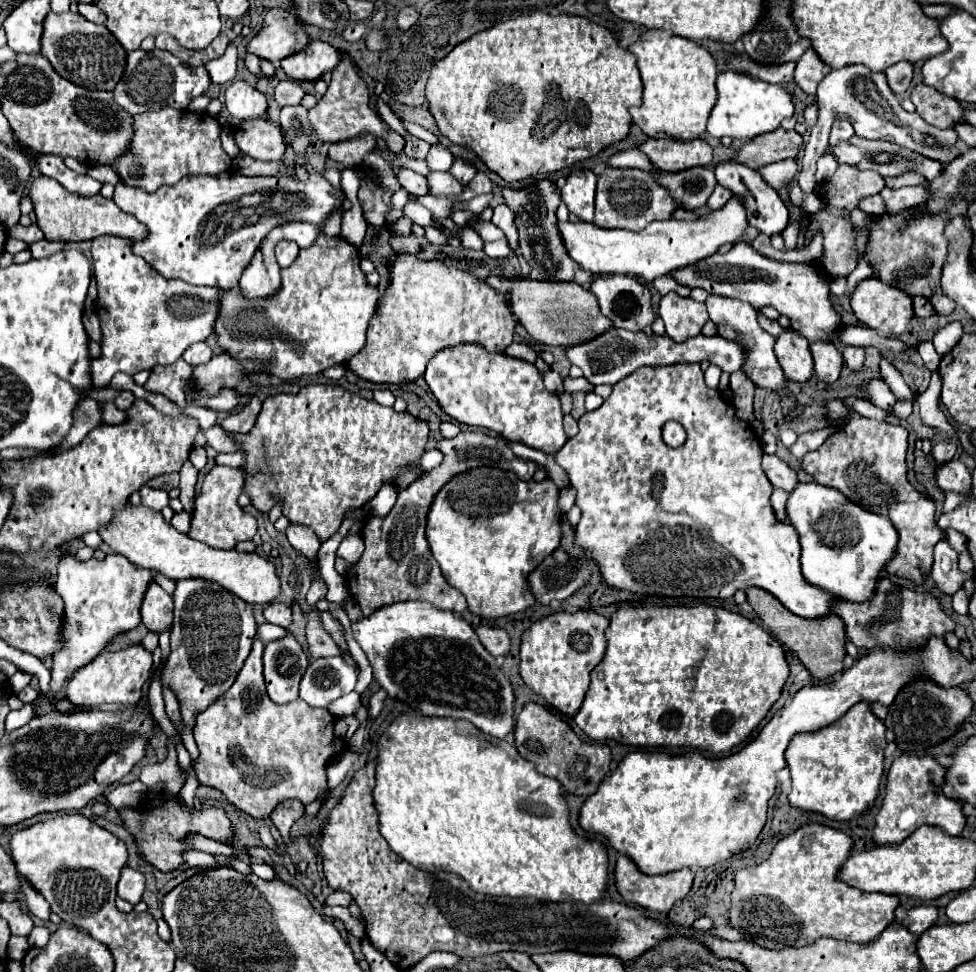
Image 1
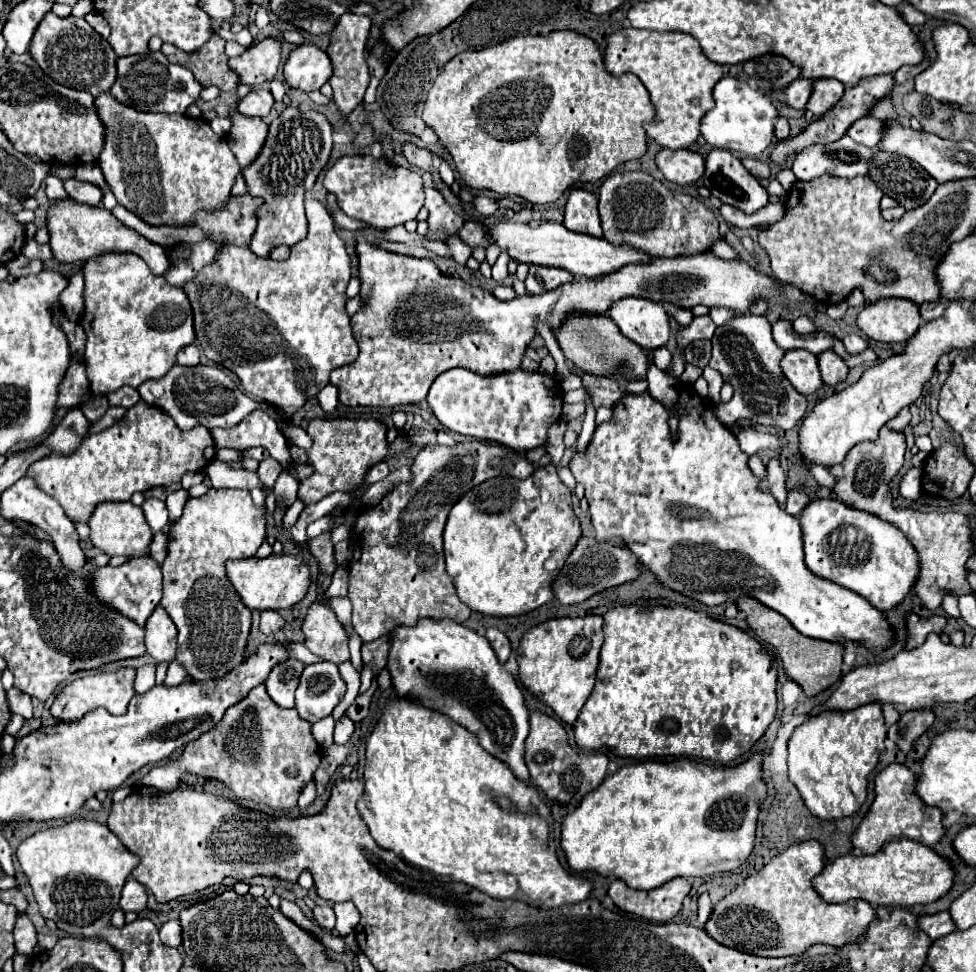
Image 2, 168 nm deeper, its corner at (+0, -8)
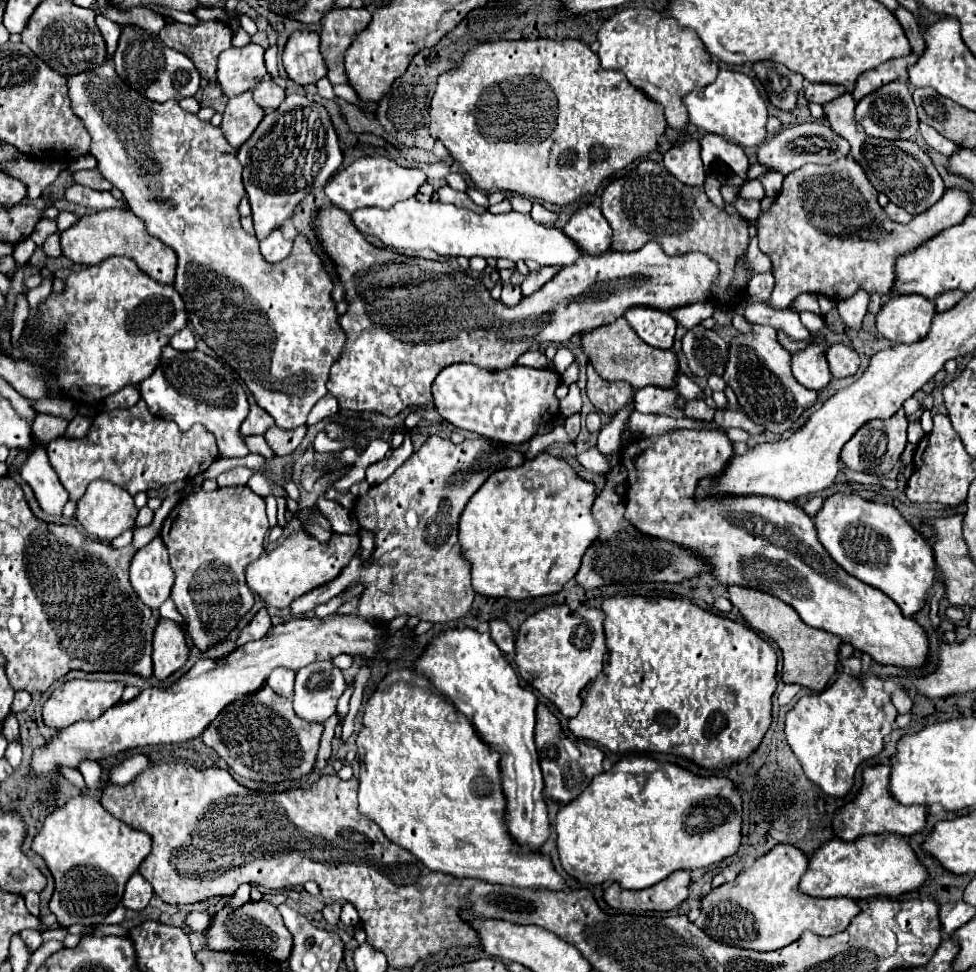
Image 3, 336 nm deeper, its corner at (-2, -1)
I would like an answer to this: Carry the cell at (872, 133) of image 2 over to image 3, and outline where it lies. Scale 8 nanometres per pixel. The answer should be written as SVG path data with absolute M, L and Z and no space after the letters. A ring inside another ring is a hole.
M897 79L891 81L873 93L865 95L857 107L855 107L855 119L863 125L865 133L871 137L879 139L913 139L917 129L919 129L919 119L917 119L917 109L911 99L911 89L907 87L907 79Z

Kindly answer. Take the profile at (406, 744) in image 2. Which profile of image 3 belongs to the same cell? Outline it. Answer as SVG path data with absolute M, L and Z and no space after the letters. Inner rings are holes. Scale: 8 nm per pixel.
M395 669L389 671L373 691L373 695L367 699L365 709L363 709L363 719L361 719L361 731L357 735L357 757L361 763L361 775L359 775L359 811L367 815L371 821L375 821L381 831L387 835L389 841L401 845L409 853L413 853L425 867L433 871L443 871L455 877L473 877L481 879L487 883L499 883L499 885L515 885L515 887L529 887L529 889L551 889L559 891L563 889L563 879L561 875L553 869L549 855L545 853L519 853L515 843L509 839L507 825L505 825L505 795L501 793L501 771L499 771L499 753L493 751L487 743L481 741L477 735L475 727L455 709L455 705L445 699L441 693L435 693L437 689L431 685L431 681L417 671L411 669Z

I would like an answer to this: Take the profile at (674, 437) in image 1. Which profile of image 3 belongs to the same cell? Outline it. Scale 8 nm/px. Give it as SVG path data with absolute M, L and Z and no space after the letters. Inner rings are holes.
M643 387L635 391L635 409L641 413L659 413L673 415L675 418L686 418L681 407L675 405L677 391L661 387Z

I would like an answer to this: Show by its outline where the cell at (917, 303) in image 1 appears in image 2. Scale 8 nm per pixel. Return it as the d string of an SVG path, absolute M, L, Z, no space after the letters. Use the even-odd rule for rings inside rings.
M923 302L919 304L919 314L923 318L923 322L931 322L935 318L939 318L945 310L945 304L943 302Z

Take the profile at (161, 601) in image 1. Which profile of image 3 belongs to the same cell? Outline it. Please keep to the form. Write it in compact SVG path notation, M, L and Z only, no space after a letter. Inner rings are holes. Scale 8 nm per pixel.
M159 619L153 637L153 667L155 677L165 681L171 673L175 673L189 657L189 647L185 643L185 635L181 627L169 619Z

